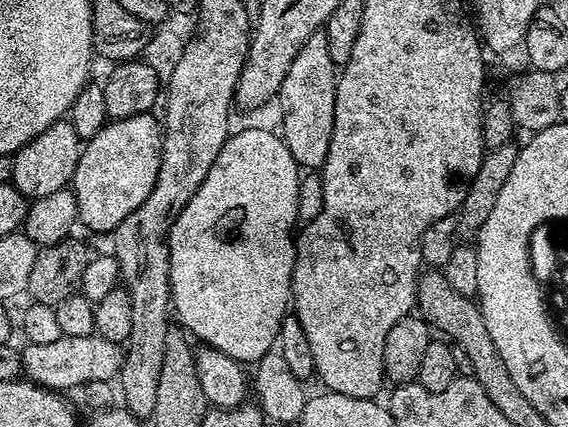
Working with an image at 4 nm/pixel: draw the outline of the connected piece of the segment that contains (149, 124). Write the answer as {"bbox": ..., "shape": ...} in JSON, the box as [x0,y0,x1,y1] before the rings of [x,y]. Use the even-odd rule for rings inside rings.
{"bbox":[69,113,163,232],"shape":[[[148,113],[145,115],[125,117],[124,119],[111,119],[98,133],[82,144],[79,152],[79,160],[77,161],[77,169],[69,184],[70,190],[74,191],[77,197],[78,222],[82,226],[84,223],[91,231],[114,232],[115,227],[121,225],[121,221],[125,221],[125,217],[129,217],[129,213],[133,213],[133,209],[137,209],[137,205],[141,205],[141,201],[145,201],[145,197],[149,197],[149,193],[153,193],[153,185],[157,181],[157,169],[161,169],[161,153],[163,152],[163,128],[160,120],[158,118],[154,119],[155,117],[154,114]]]}

